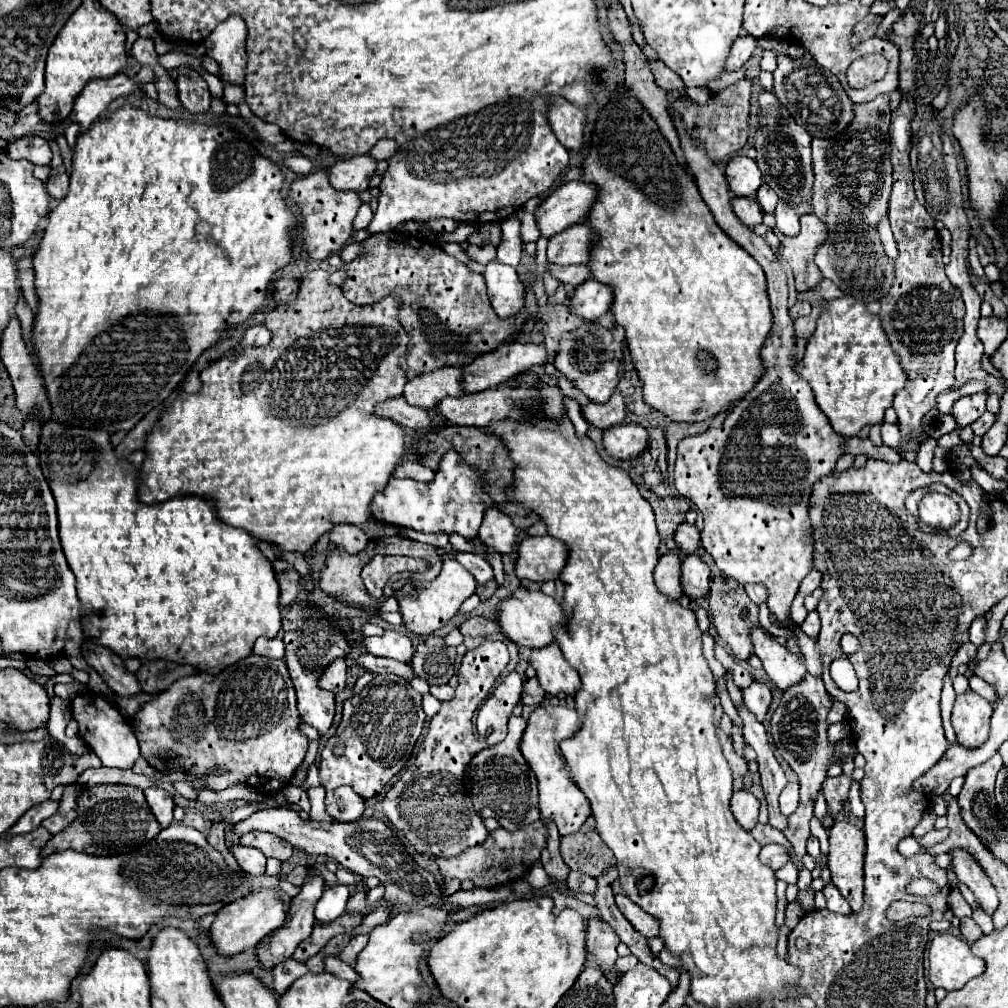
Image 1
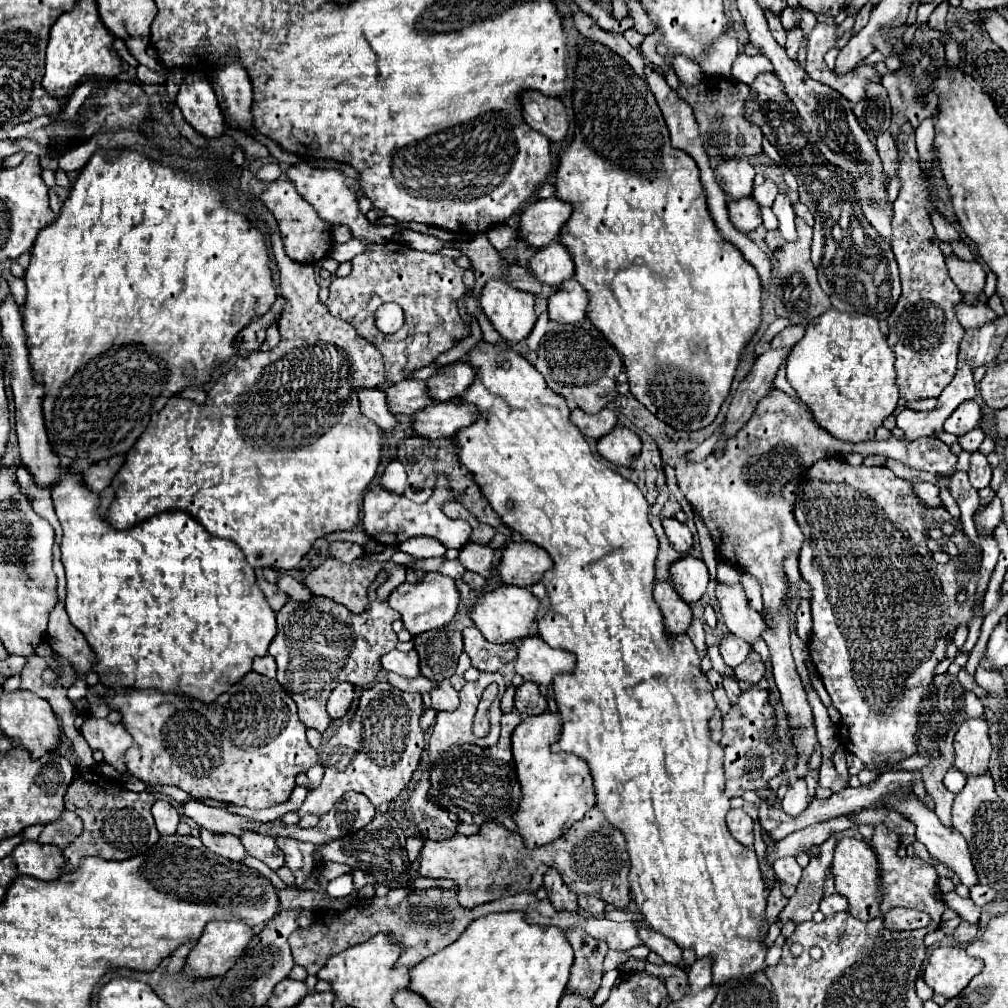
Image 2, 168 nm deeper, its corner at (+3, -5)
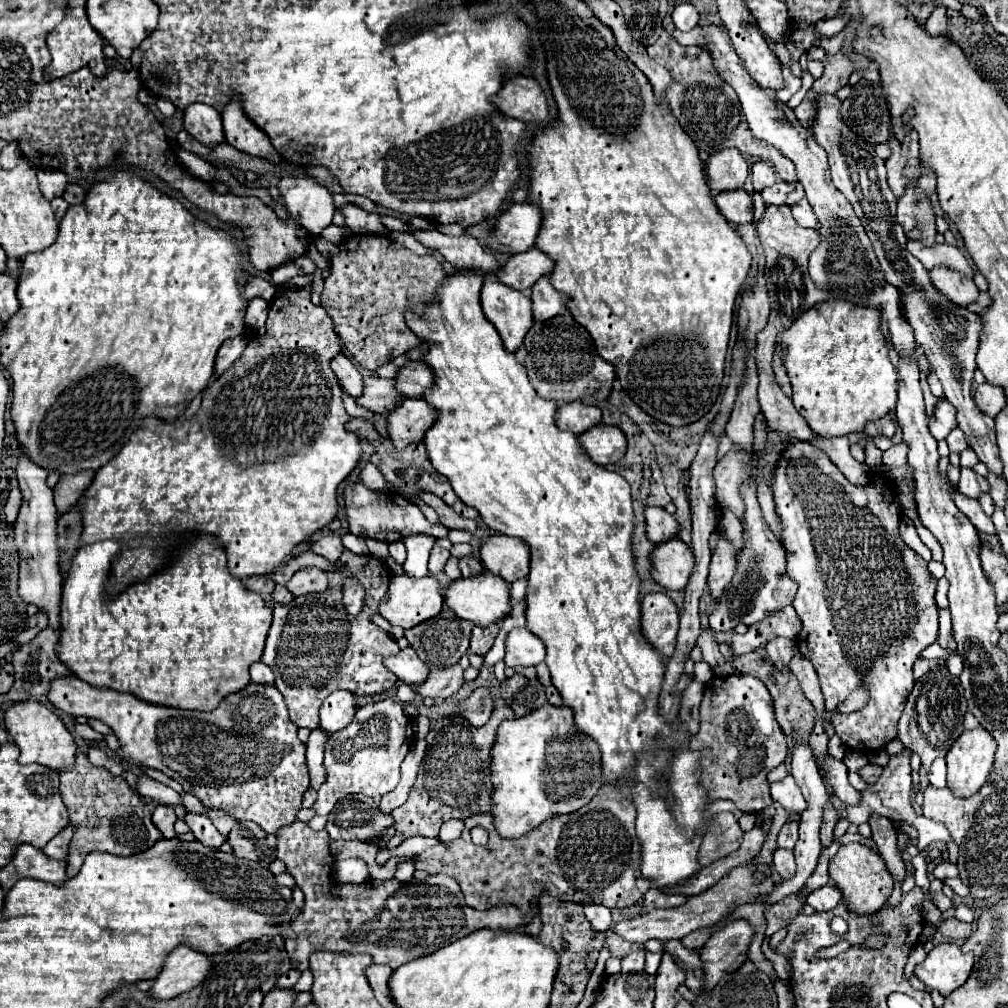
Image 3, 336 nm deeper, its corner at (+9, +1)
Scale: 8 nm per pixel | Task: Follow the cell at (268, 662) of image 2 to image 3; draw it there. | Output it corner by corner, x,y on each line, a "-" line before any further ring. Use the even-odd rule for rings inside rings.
253,663
251,665
251,681
259,683
259,685
273,685
275,683
275,675
271,669
267,669
265,663

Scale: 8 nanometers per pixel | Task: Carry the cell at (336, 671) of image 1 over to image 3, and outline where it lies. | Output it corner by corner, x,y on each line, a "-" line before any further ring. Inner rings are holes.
333,691
319,709
319,727
327,733
335,733
347,727
357,713
355,695
349,691

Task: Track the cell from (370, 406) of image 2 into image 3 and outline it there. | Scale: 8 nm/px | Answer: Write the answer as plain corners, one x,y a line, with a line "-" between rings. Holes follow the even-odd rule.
339,353
335,359
331,359
331,369
333,373
339,377
341,387
351,395
351,397
359,397
363,391
363,377
357,371
357,367
351,363
351,359
343,353

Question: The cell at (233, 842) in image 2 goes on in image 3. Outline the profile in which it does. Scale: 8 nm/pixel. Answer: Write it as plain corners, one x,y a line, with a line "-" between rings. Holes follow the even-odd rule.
187,813
185,815
185,823
189,825
189,829
193,831
195,839
201,841
207,847
221,847
227,839
217,831
217,827
211,823
211,819
207,815
199,815
199,813

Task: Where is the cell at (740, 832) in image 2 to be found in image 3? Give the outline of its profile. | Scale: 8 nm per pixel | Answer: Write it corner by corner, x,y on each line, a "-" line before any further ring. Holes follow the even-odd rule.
719,813
715,815
715,825
703,837
703,845
699,849
699,865
707,867
719,857
727,857
741,845
743,831
739,829
737,819
733,813

